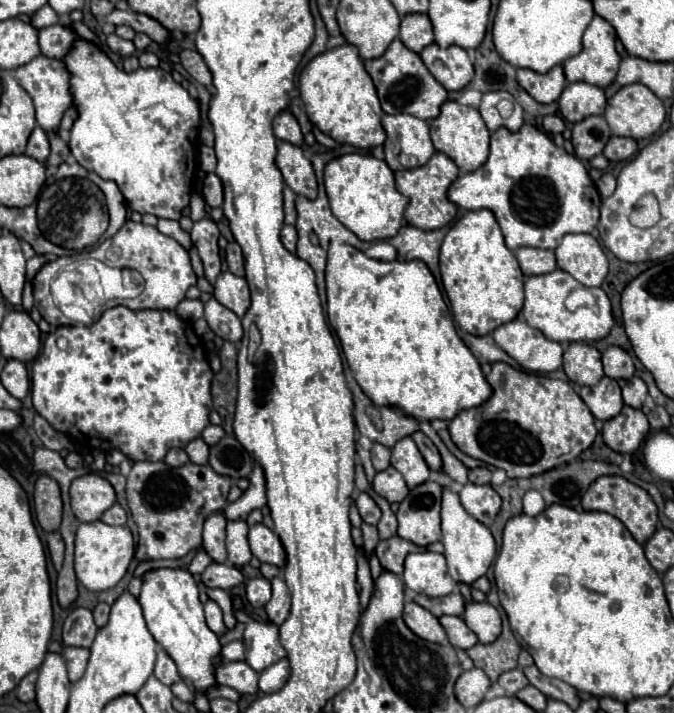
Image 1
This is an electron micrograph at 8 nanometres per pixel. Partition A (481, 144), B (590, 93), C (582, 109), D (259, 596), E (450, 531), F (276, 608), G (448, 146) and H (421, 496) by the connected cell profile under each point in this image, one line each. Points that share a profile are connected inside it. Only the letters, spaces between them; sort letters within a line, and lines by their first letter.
A G
B C
D
E
F
H

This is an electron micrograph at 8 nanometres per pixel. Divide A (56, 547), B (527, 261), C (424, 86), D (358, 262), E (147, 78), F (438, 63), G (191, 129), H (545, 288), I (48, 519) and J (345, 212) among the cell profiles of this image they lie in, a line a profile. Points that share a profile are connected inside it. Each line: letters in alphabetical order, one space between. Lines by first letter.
A
B
C
D
E G
F
H
I
J

